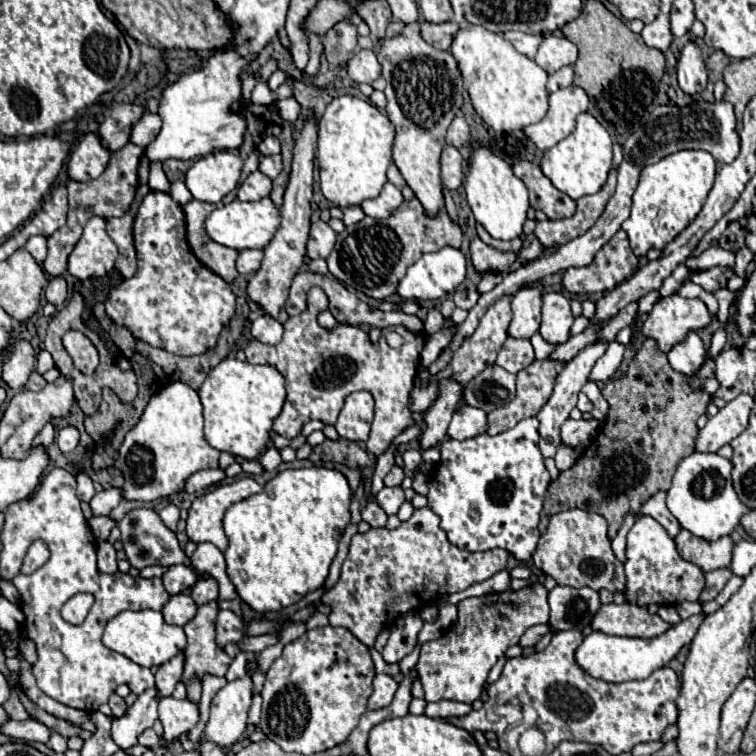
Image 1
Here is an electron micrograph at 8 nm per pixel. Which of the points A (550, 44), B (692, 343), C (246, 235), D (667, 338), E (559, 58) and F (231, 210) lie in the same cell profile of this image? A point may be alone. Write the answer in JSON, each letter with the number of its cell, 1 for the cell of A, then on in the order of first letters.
{"A":1,"B":2,"C":3,"D":4,"E":1,"F":3}

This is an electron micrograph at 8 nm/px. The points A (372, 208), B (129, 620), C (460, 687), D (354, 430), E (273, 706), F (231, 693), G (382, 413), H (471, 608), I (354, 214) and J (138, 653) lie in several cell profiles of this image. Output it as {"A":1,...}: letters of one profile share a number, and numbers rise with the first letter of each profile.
{"A":1,"B":2,"C":3,"D":4,"E":5,"F":6,"G":7,"H":3,"I":8,"J":2}

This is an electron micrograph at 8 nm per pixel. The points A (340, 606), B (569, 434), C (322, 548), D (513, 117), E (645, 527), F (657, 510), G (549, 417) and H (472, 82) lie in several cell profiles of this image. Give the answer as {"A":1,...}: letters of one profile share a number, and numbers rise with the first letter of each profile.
{"A":1,"B":2,"C":3,"D":4,"E":5,"F":6,"G":7,"H":4}

